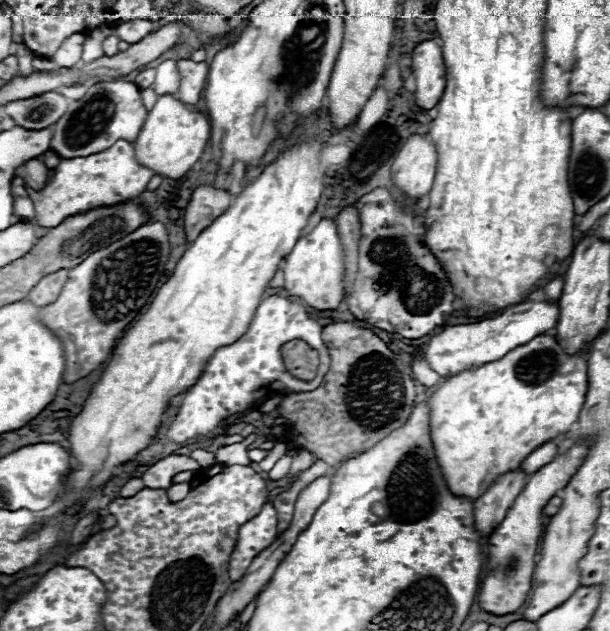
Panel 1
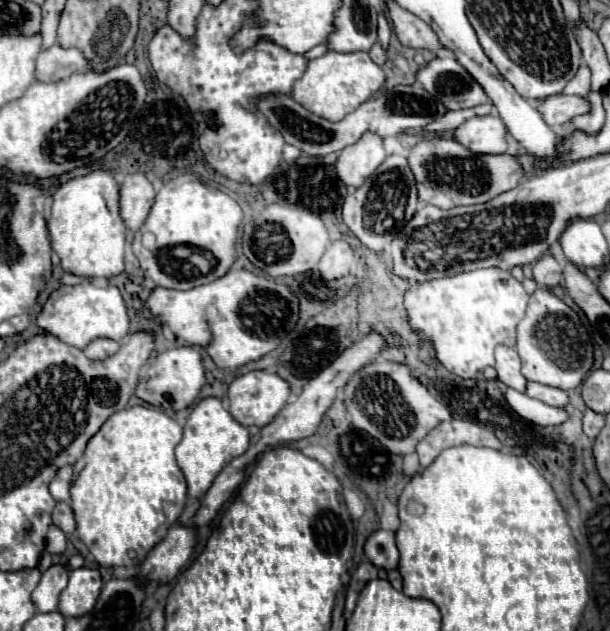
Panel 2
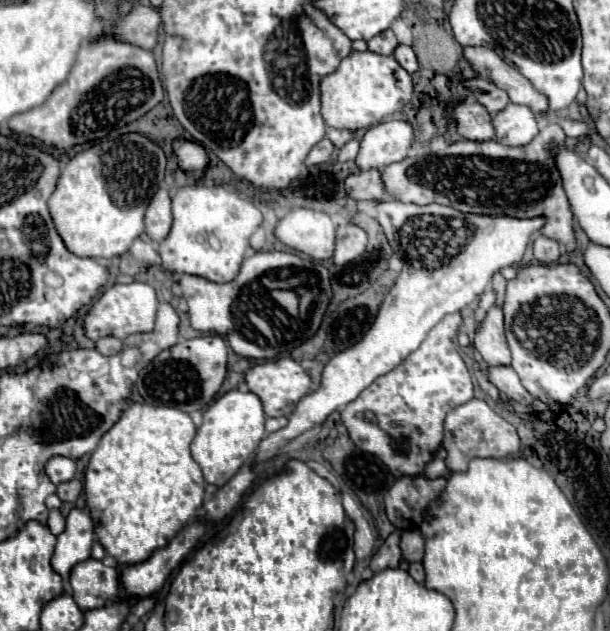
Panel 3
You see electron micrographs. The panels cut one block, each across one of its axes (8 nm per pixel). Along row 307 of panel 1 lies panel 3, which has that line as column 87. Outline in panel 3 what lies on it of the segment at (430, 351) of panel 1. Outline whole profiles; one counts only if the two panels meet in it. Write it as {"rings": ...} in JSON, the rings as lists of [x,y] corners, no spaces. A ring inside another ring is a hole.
{"rings":[[[74,508],[66,518],[66,530],[58,536],[58,544],[52,556],[52,568],[62,576],[64,582],[68,582],[68,576],[78,562],[90,558],[92,536],[94,524],[88,510]]]}

